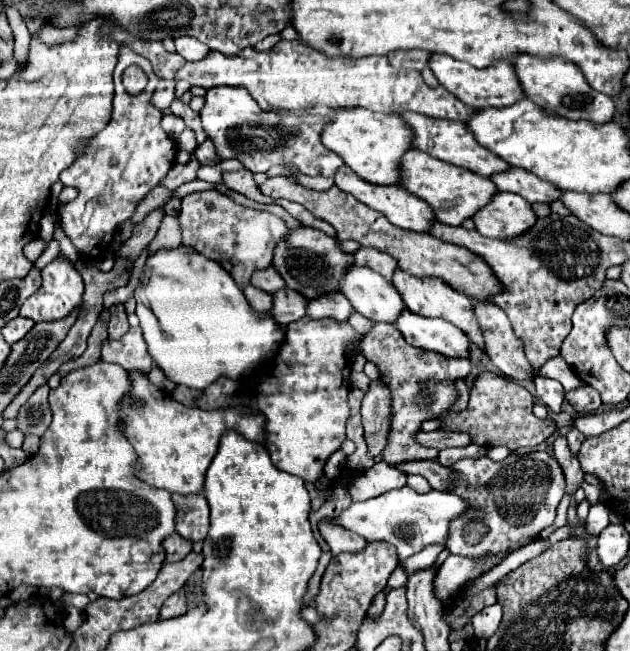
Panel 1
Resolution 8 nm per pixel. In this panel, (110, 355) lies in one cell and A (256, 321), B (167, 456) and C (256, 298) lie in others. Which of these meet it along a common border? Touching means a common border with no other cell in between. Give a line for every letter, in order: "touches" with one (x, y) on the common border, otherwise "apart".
A: touches (146, 344)
B: touches (139, 370)
C: apart

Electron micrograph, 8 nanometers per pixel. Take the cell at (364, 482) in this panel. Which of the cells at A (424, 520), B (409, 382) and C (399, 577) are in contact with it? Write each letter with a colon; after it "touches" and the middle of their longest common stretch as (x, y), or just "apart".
A: touches (379, 495)
B: touches (387, 463)
C: apart

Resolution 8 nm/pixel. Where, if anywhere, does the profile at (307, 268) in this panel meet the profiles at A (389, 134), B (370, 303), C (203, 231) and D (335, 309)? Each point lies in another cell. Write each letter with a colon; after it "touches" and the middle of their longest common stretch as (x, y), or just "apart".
A: apart
B: touches (342, 277)
C: touches (276, 246)
D: touches (323, 295)

